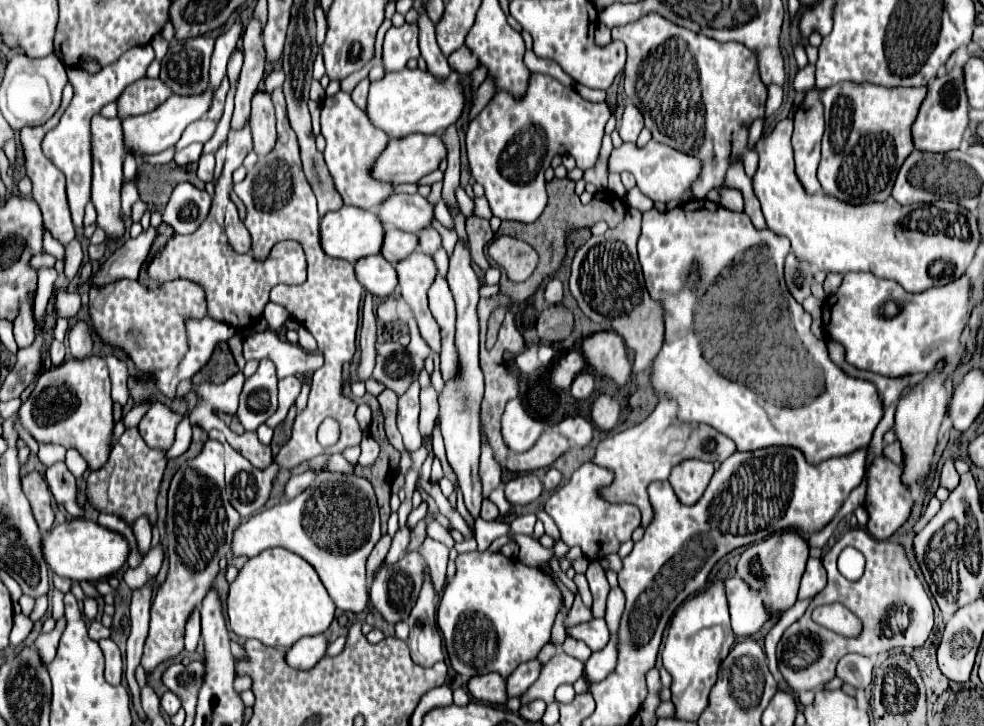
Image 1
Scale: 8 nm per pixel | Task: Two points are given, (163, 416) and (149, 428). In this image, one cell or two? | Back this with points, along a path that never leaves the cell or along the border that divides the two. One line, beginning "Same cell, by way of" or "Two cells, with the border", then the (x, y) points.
Same cell, by way of (157, 421)

